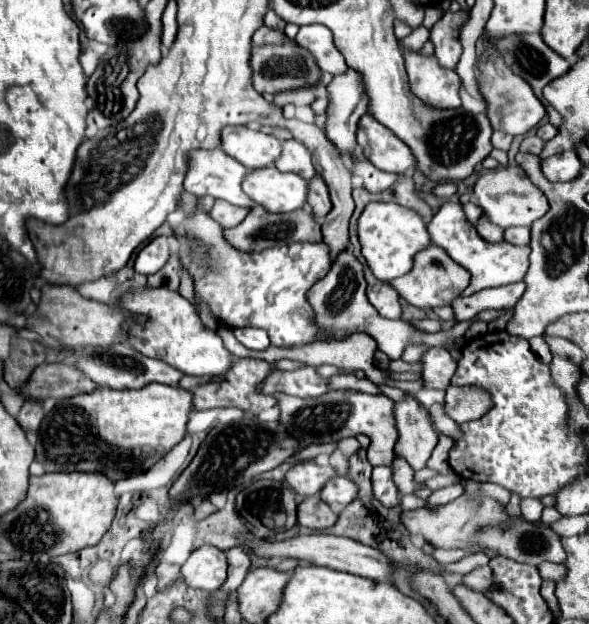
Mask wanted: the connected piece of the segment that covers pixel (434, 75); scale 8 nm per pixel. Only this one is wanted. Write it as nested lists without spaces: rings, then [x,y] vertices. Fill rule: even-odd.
[[[404,49],[406,71],[410,77],[410,89],[424,105],[436,109],[460,107],[460,77],[456,71],[446,69],[434,55],[422,55],[420,51]]]

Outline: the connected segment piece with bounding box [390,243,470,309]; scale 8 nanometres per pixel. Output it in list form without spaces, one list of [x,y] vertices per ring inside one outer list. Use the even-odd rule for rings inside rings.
[[[430,243],[428,247],[424,247],[422,251],[416,253],[414,267],[410,269],[410,273],[390,281],[390,285],[408,303],[412,303],[412,305],[416,305],[420,309],[434,309],[438,305],[450,305],[452,299],[458,297],[468,287],[468,281],[470,281],[470,273],[464,267],[460,267],[456,261],[452,261],[450,255],[444,249]]]

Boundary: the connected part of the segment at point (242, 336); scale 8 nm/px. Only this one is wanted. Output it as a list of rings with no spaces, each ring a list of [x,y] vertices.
[[[244,327],[244,329],[236,329],[234,337],[248,349],[252,351],[264,351],[270,345],[270,339],[266,335],[266,331],[258,329],[258,327]]]

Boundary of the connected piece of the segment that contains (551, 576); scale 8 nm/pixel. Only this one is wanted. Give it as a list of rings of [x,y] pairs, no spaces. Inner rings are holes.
[[[556,563],[556,565],[540,565],[538,571],[540,571],[540,577],[542,577],[542,579],[554,581],[556,585],[558,585],[558,583],[564,579],[564,575],[566,575],[566,567],[564,567],[562,563]]]

